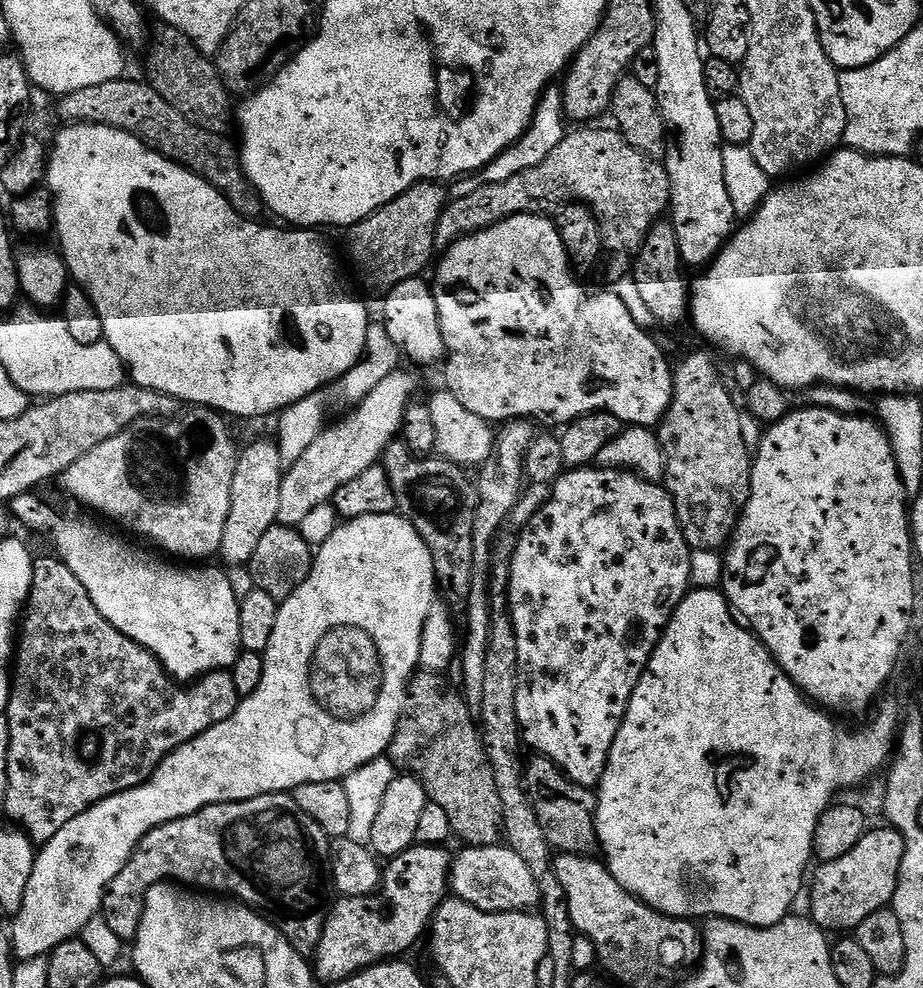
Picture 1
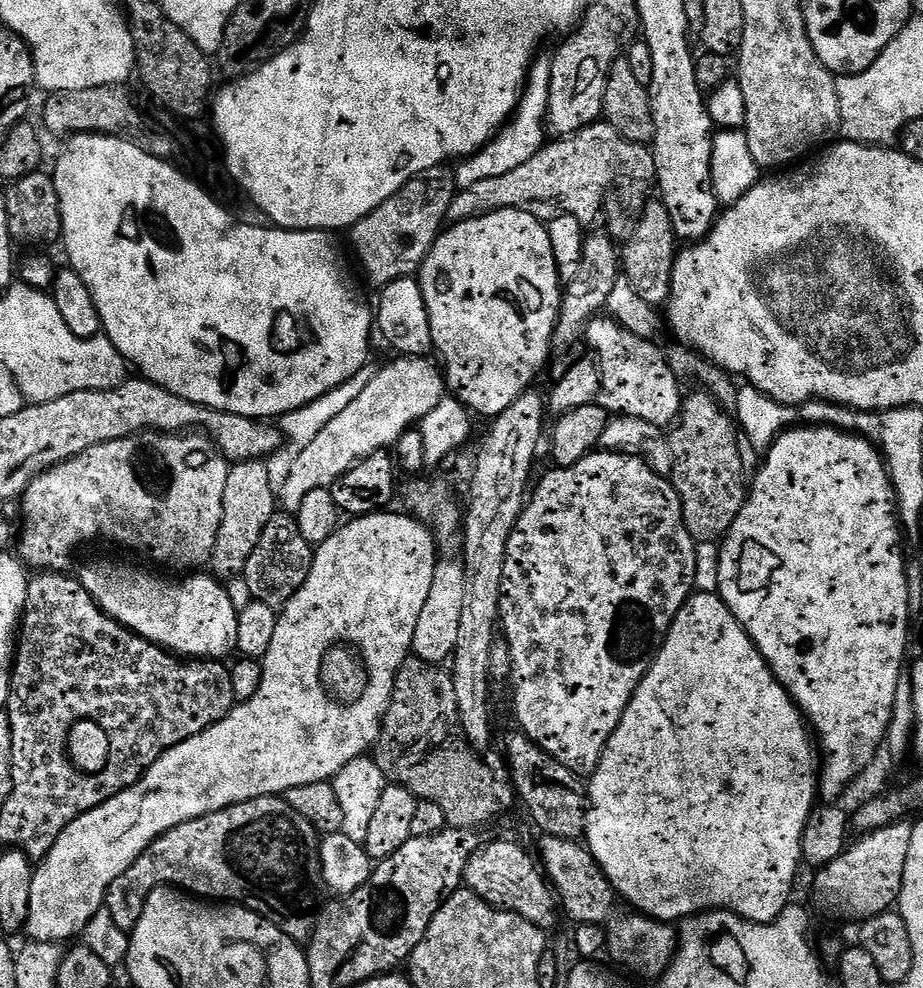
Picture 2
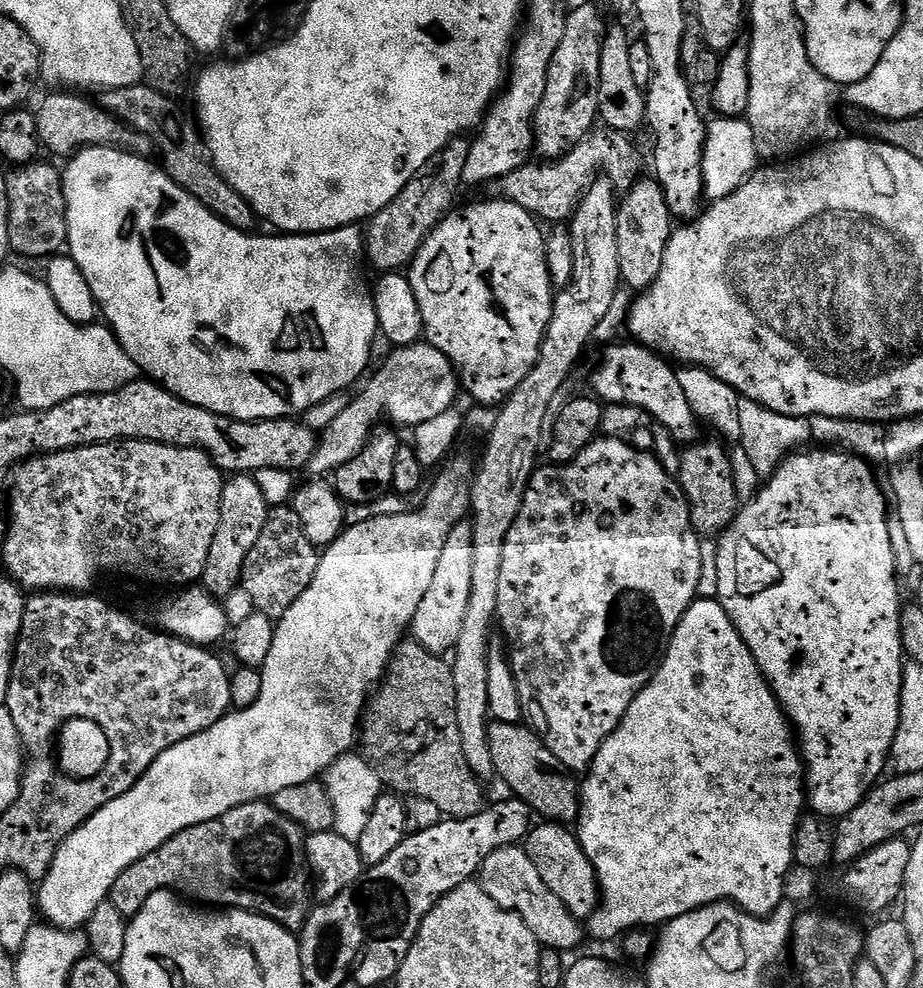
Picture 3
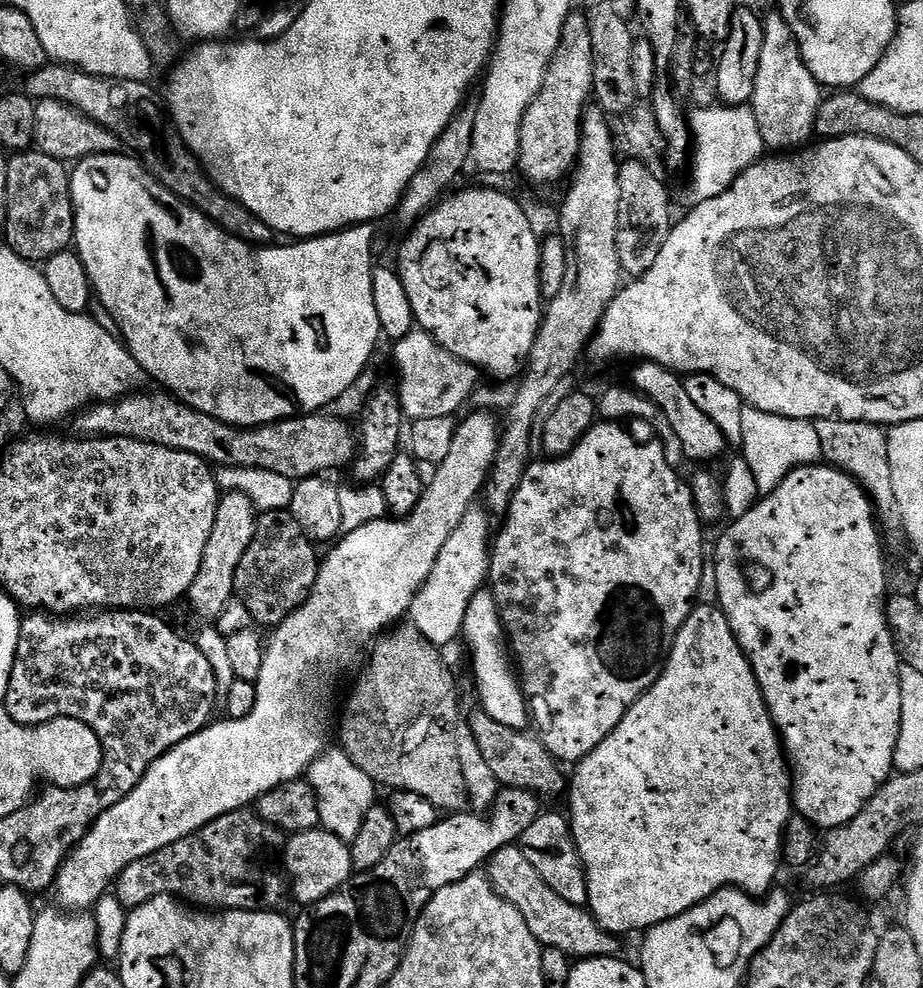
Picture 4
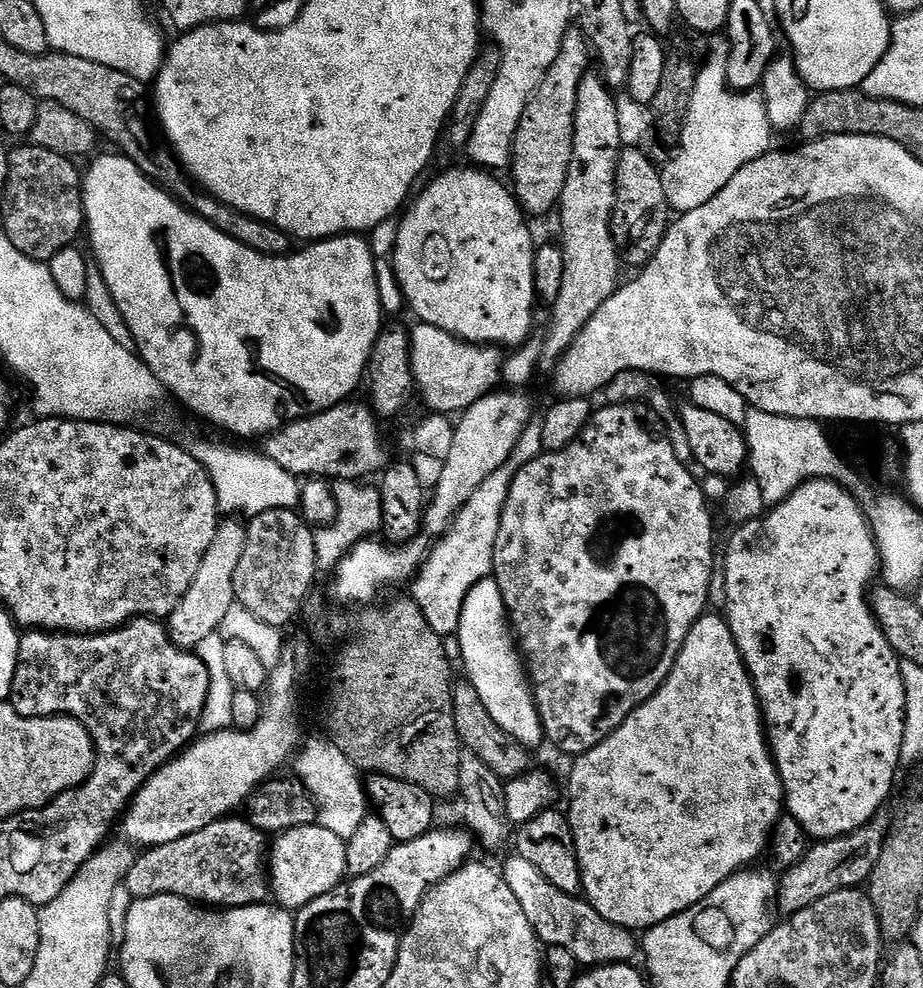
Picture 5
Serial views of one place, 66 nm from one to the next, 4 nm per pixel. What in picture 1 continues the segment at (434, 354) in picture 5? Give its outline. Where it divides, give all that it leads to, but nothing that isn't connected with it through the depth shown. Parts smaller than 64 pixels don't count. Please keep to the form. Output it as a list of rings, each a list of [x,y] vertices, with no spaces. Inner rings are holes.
[[[398,370],[385,378],[341,424],[325,427],[306,454],[284,472],[284,481],[278,498],[278,521],[281,524],[299,526],[306,514],[319,504],[331,501],[334,493],[346,482],[358,478],[362,470],[370,470],[381,463],[384,451],[401,435],[404,427],[404,412],[413,403],[416,380],[405,370]]]

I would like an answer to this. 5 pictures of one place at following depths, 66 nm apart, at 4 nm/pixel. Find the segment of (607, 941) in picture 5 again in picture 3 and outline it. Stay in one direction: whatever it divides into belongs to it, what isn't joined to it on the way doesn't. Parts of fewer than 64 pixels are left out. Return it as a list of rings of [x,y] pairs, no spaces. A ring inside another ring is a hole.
[[[523,847],[494,850],[494,854],[490,854],[480,868],[478,883],[484,887],[486,894],[490,894],[490,898],[494,898],[494,902],[498,902],[498,906],[507,912],[517,912],[544,948],[556,948],[561,954],[568,954],[571,948],[578,947],[586,940],[585,925],[572,916],[570,910],[566,910],[562,901],[551,892],[550,886],[542,882],[534,862],[530,862]]]

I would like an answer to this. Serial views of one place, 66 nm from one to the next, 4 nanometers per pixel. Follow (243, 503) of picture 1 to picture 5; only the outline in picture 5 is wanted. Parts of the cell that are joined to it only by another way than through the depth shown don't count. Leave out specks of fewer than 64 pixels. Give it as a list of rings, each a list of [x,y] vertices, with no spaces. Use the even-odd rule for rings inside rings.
[[[224,518],[216,528],[214,542],[210,542],[210,550],[202,554],[202,566],[198,566],[198,574],[194,574],[194,582],[190,582],[190,590],[178,602],[178,606],[167,617],[166,627],[172,641],[179,648],[194,650],[198,642],[210,638],[210,634],[220,631],[222,618],[236,603],[234,594],[234,570],[238,570],[238,562],[242,559],[242,549],[246,546],[246,527],[239,524],[239,519]]]

